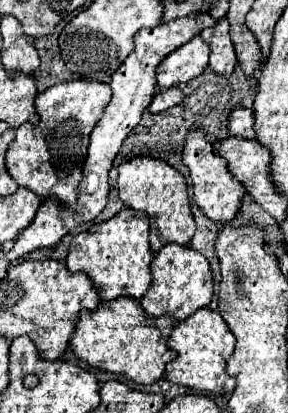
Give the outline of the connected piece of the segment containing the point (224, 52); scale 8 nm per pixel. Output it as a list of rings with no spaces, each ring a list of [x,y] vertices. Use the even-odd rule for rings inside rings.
[[[222,17],[216,27],[208,27],[200,33],[202,41],[210,45],[210,69],[218,75],[230,75],[234,71],[236,53],[228,35],[228,21]]]

